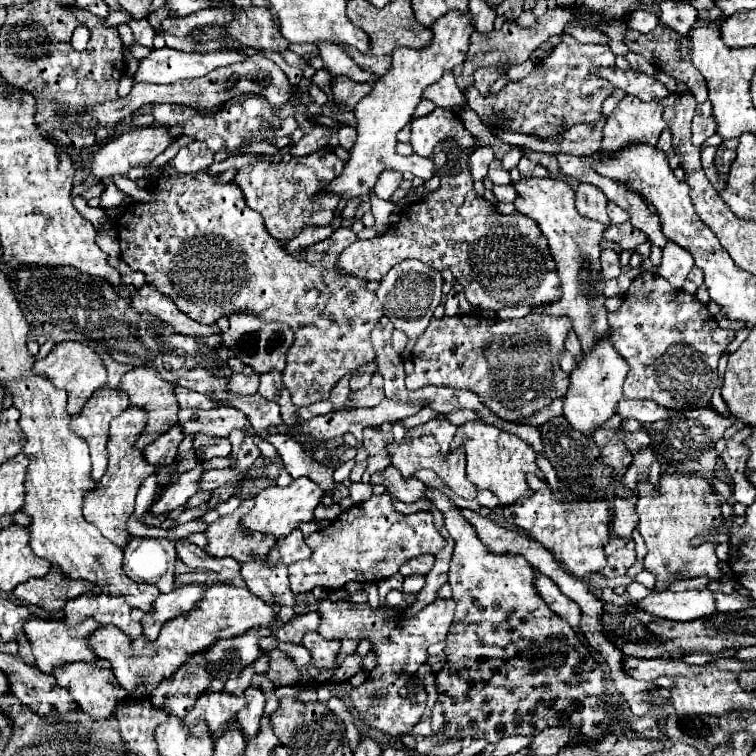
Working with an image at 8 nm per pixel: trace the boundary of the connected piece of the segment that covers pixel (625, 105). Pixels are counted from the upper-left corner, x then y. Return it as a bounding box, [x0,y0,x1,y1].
[600,95,666,153]

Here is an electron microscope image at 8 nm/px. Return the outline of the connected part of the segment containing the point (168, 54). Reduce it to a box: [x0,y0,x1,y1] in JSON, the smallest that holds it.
[132,47,236,83]

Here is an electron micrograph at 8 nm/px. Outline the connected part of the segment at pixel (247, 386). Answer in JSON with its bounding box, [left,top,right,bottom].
[228,373,258,395]

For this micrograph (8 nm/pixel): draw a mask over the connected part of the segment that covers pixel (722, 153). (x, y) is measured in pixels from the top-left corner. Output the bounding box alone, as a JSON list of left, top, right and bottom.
[716,149,736,175]

